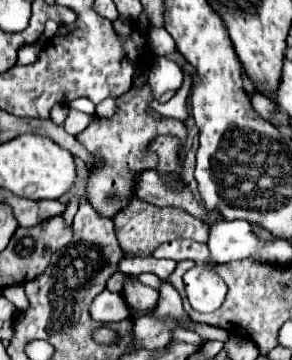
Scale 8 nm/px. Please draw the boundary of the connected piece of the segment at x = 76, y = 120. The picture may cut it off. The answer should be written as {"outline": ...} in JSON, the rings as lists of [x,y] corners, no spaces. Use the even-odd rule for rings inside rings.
{"outline":[[[70,110],[70,114],[66,116],[66,120],[64,120],[64,130],[68,132],[68,134],[78,134],[78,132],[82,132],[86,126],[88,126],[88,120],[90,120],[90,116],[88,114],[84,114],[84,112],[78,112],[78,110]]]}

